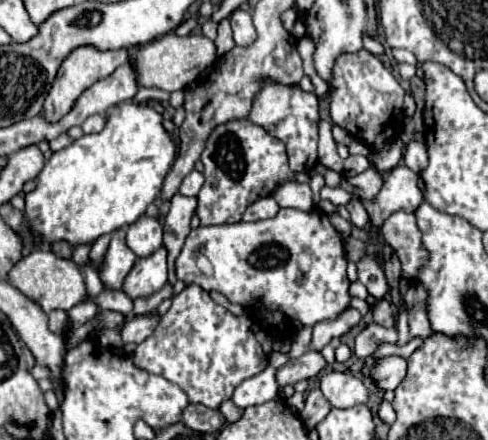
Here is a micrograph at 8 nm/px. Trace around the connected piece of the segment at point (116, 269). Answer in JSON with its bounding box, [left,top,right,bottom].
[99,229,135,289]

